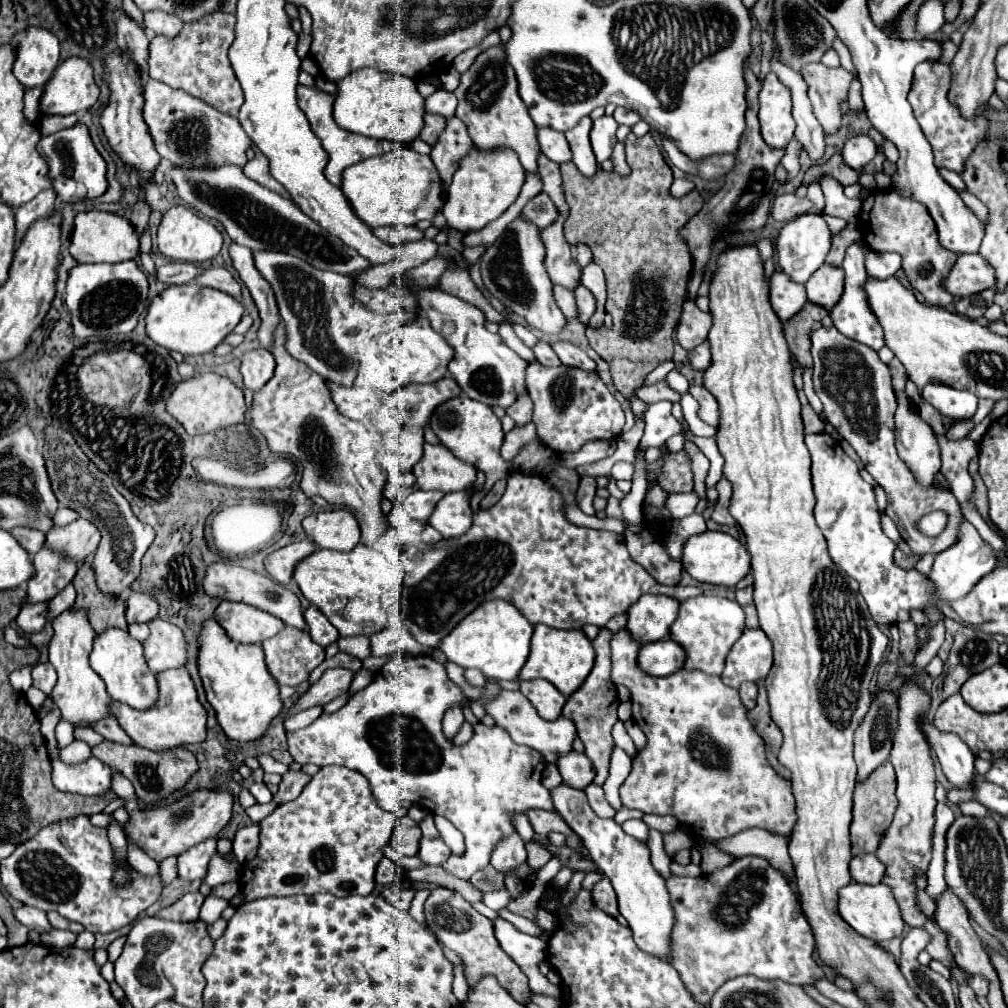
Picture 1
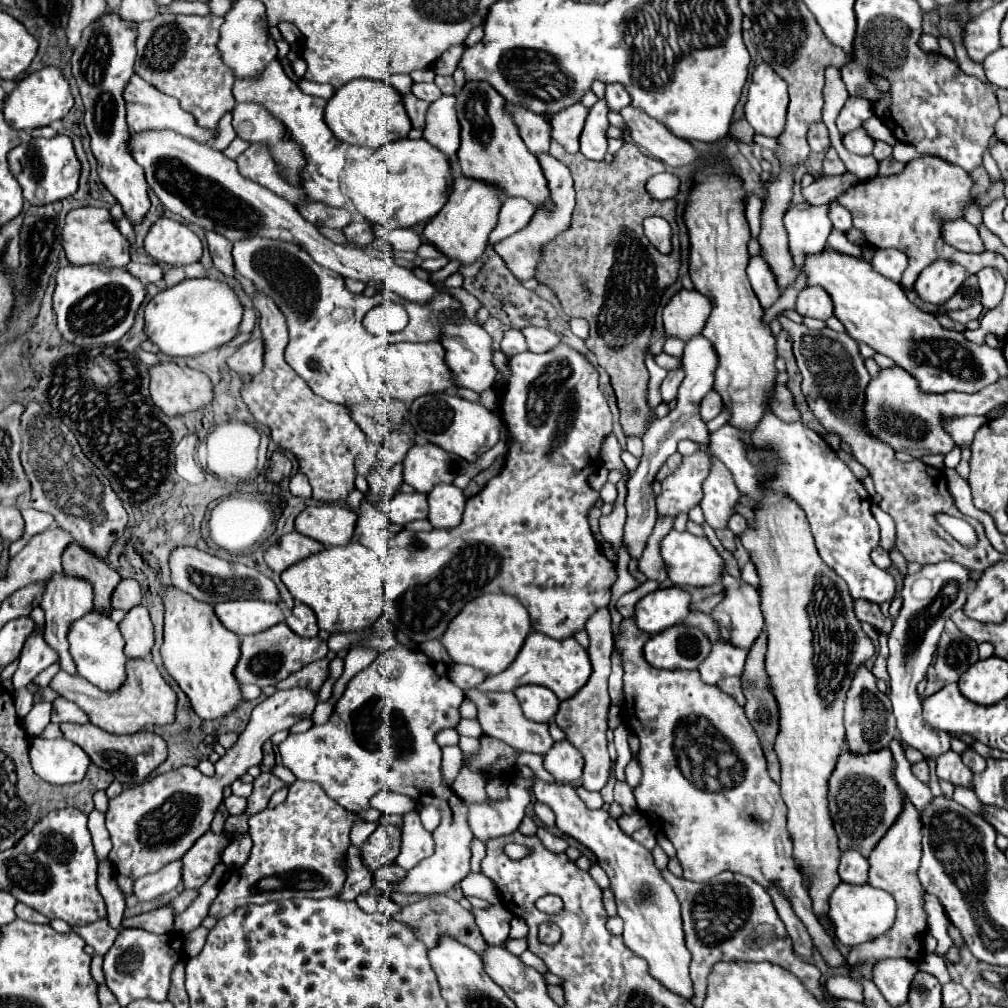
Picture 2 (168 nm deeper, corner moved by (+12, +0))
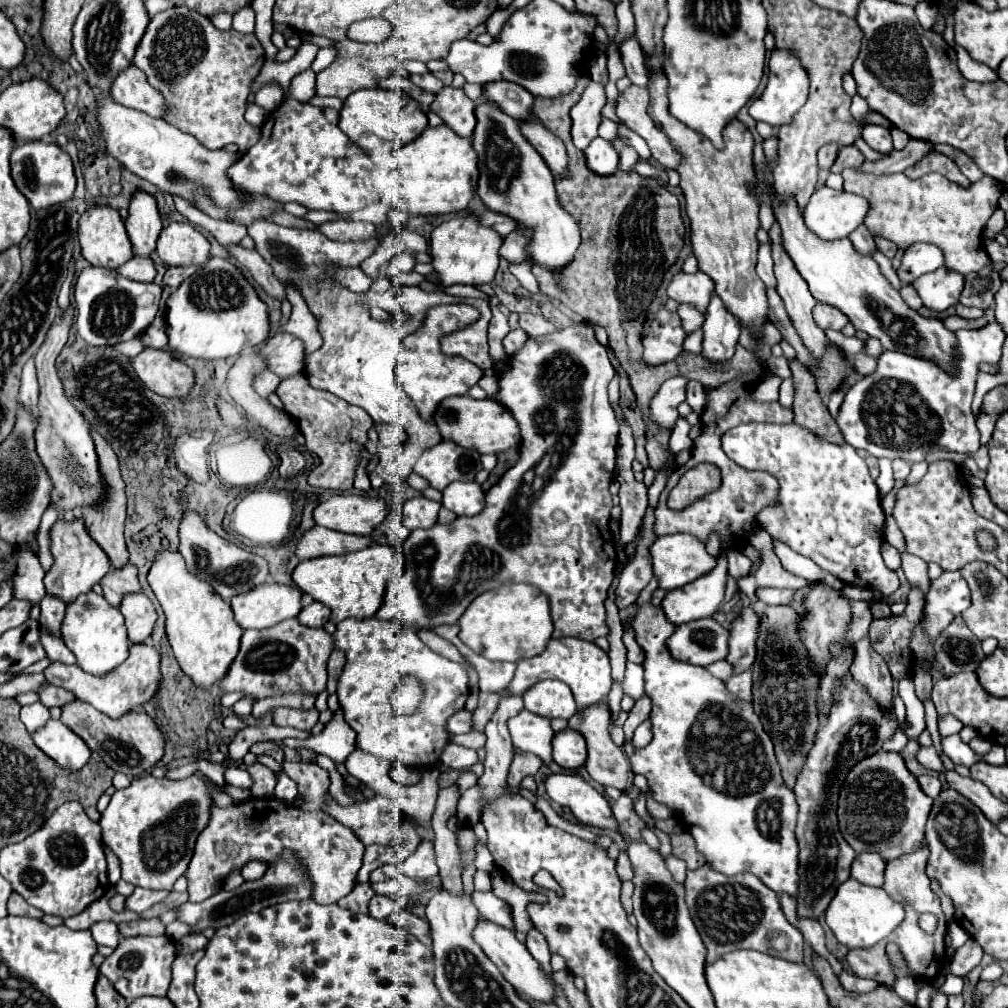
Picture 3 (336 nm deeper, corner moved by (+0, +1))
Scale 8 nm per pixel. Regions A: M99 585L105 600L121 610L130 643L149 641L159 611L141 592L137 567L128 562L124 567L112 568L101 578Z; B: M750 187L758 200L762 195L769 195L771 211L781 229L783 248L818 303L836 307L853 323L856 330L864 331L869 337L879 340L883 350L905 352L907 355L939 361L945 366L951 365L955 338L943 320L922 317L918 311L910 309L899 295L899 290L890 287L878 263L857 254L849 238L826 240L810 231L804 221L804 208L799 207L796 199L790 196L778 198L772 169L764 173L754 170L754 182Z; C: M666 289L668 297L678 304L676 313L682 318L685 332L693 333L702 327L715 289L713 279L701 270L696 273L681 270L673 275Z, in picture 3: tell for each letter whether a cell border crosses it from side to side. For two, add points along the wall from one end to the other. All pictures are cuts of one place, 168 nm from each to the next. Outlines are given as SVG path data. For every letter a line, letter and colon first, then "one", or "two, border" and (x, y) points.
A: two, border (140, 592), (126, 593), (120, 599), (119, 605)
B: one
C: two, border (678, 304), (680, 302), (690, 303), (704, 313)

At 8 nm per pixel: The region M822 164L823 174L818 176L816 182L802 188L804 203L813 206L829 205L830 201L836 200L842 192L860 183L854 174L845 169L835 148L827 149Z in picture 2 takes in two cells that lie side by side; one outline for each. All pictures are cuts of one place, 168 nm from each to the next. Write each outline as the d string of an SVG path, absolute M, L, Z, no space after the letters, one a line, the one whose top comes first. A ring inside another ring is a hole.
M829 147L829 149L827 149L822 164L822 176L842 176L842 174L848 172L848 170L845 169L845 165L843 164L843 162L839 159L837 151L835 151L835 148L832 147Z
M845 172L842 176L818 176L807 188L802 188L804 203L813 206L829 205L830 201L836 200L842 192L846 192L860 181L851 172Z

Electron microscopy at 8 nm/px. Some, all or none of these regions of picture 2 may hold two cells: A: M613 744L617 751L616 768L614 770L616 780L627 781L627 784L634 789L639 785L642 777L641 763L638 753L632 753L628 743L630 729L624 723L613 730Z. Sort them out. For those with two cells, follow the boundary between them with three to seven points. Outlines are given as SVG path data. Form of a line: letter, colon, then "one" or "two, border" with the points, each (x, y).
A: two, border (633, 753), (623, 770), (626, 780)

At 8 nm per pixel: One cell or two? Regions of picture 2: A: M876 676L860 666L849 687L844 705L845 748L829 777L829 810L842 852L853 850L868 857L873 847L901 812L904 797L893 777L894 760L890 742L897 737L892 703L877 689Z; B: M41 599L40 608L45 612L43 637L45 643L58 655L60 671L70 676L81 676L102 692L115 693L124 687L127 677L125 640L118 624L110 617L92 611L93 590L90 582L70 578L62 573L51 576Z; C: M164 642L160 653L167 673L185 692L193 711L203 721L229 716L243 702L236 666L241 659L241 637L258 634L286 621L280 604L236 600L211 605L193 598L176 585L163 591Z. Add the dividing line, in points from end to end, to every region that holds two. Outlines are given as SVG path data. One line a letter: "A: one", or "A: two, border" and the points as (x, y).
A: two, border (844, 748), (852, 754), (866, 754), (870, 751), (888, 749)
B: two, border (91, 611), (77, 619), (68, 630), (68, 651), (78, 674)
C: two, border (214, 605), (213, 611), (217, 619), (240, 637)

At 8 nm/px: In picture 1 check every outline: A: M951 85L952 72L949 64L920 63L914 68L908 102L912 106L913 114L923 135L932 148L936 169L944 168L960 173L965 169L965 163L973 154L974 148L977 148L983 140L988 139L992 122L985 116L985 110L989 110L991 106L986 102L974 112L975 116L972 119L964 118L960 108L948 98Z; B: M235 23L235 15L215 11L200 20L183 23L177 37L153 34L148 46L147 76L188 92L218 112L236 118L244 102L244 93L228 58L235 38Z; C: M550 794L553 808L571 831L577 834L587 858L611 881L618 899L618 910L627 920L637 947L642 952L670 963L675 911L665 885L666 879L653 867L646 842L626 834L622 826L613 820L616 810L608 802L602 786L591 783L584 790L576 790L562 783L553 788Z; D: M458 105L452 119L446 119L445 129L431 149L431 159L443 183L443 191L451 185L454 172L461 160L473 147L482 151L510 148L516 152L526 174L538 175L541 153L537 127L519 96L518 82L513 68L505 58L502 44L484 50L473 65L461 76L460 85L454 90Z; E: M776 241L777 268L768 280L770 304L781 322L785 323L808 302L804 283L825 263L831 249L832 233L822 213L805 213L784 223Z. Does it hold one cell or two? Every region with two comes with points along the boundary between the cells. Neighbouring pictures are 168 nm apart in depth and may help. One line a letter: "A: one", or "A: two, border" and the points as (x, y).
A: one
B: one
C: two, border (584, 790), (590, 807), (601, 817), (612, 819)
D: two, border (454, 115), (465, 125), (474, 146)
E: two, border (777, 268), (780, 268), (791, 279), (803, 284)

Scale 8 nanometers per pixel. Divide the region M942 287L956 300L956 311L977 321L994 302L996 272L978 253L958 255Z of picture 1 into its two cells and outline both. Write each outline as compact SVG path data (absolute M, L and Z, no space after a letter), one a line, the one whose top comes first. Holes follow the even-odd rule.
M963 253L942 279L942 287L955 300L971 296L985 289L996 289L996 272L978 253Z
M989 288L978 294L956 299L956 311L970 320L977 321L979 318L983 318L986 310L991 307L995 294L996 289Z

